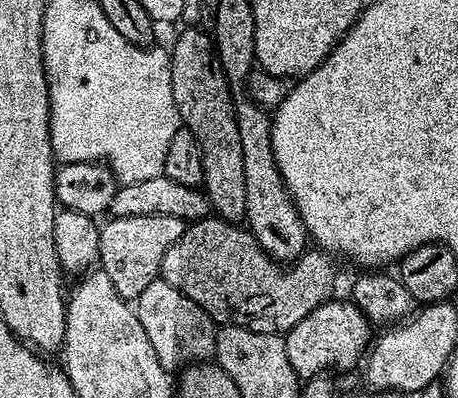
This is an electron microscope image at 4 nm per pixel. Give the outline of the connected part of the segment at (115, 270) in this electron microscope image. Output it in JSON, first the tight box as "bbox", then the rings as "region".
{"bbox":[99,216,185,300],"region":[[[126,216],[125,218],[112,218],[108,223],[100,226],[100,260],[99,269],[110,280],[110,284],[126,300],[139,298],[152,282],[160,278],[160,265],[162,256],[166,256],[166,248],[174,244],[182,236],[185,221],[178,216]]]}

